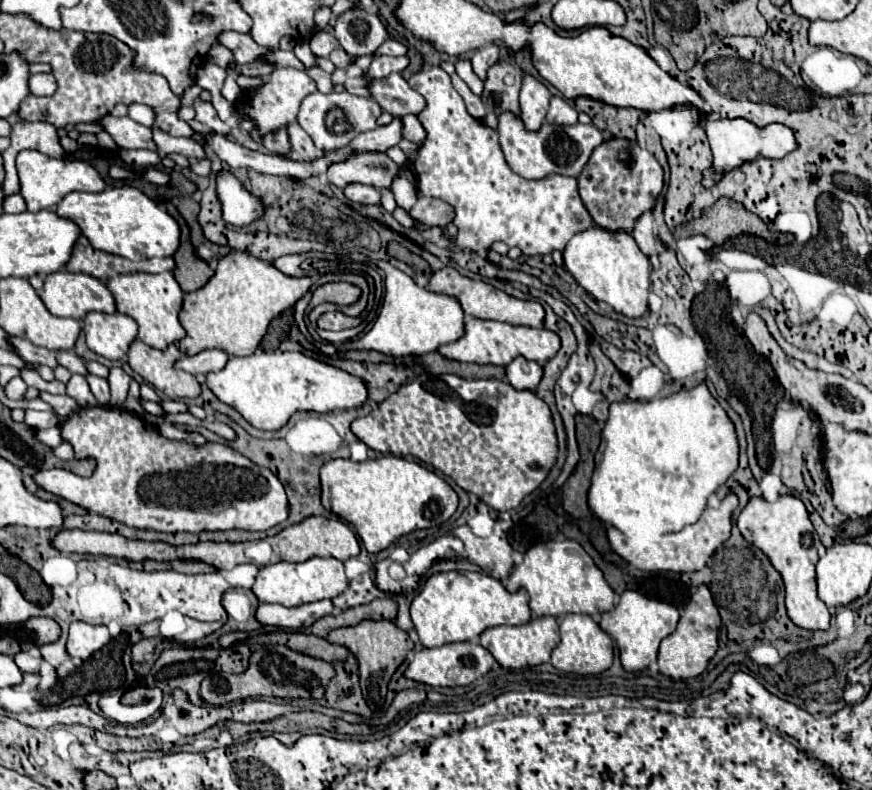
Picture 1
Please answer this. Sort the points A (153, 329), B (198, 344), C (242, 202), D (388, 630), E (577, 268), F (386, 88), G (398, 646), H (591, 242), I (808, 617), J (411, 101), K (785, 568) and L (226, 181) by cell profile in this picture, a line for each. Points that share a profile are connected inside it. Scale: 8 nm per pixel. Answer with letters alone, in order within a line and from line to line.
A
B
C L
D G
E H
F J
I K

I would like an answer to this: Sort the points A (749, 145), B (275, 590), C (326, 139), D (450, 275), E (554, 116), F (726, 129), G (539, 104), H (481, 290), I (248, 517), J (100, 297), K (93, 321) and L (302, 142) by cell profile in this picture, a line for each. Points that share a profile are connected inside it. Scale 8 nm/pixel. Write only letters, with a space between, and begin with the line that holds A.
A F
B
C
D H
E
G
I
J
K
L

